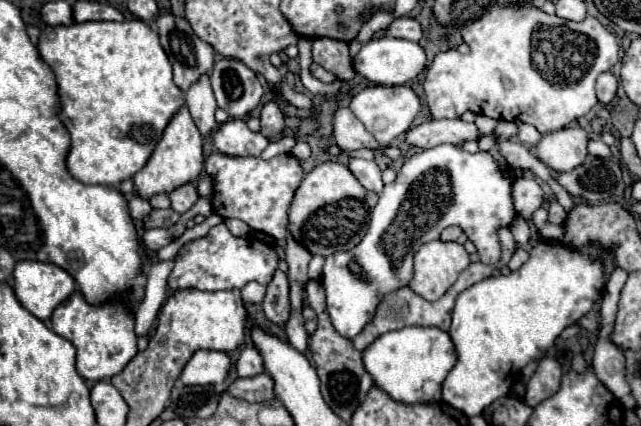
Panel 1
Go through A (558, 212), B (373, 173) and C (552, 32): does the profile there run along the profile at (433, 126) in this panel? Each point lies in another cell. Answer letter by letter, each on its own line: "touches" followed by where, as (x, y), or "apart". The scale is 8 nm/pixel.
A: apart
B: apart
C: touches (446, 118)

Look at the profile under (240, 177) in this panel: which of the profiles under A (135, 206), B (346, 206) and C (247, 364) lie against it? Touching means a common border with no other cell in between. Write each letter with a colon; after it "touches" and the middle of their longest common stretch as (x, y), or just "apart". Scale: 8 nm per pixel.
A: apart
B: touches (291, 202)
C: apart

